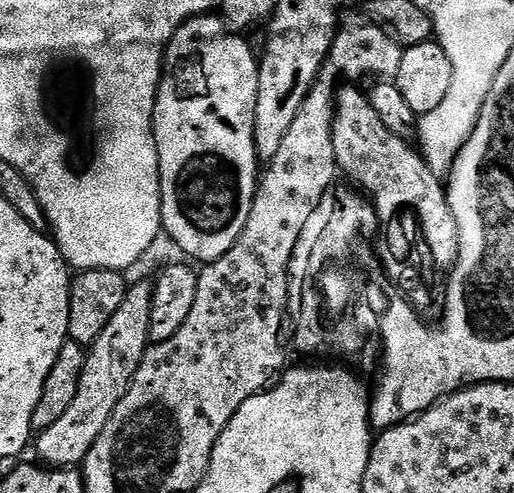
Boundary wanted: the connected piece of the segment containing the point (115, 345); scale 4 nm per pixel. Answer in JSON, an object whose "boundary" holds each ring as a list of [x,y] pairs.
{"boundary":[[[147,281],[133,282],[129,287],[123,304],[119,304],[119,312],[111,316],[107,328],[99,332],[99,340],[95,340],[85,355],[83,376],[79,380],[79,392],[75,400],[71,400],[71,408],[51,424],[51,428],[40,431],[35,438],[37,454],[42,463],[49,468],[77,468],[84,463],[87,452],[91,452],[91,444],[99,440],[99,432],[111,420],[111,412],[123,400],[139,364],[143,360],[149,341],[149,325],[151,324],[151,304],[153,303],[153,287]]]}

